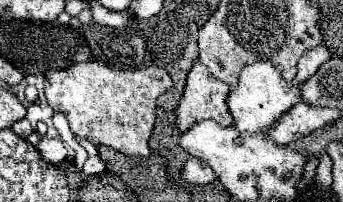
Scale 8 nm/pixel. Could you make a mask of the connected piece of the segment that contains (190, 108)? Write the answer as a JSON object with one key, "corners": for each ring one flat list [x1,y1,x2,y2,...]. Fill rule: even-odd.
{"corners":[[195,60,187,76,185,92,179,100,179,106,175,108,175,124,179,132,187,132,201,120,215,120,221,126,231,126,233,118,227,108,229,90,229,84,213,78,209,70,199,60]]}

